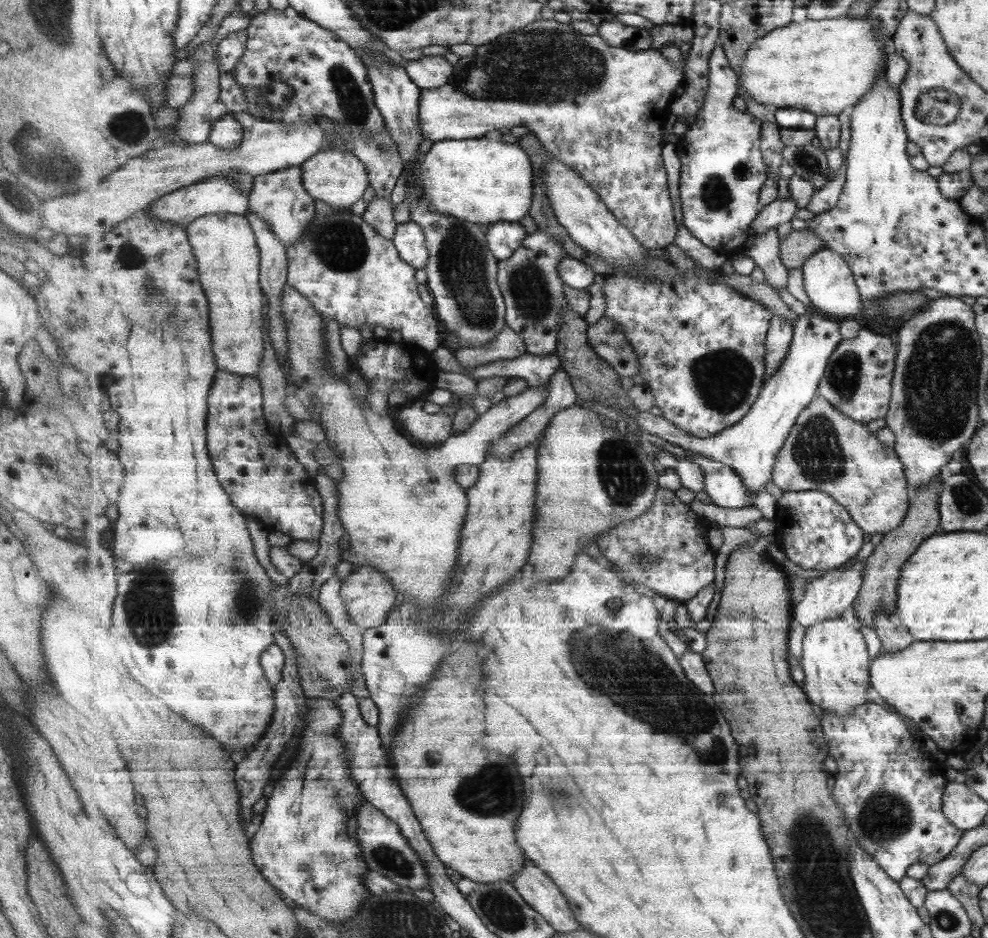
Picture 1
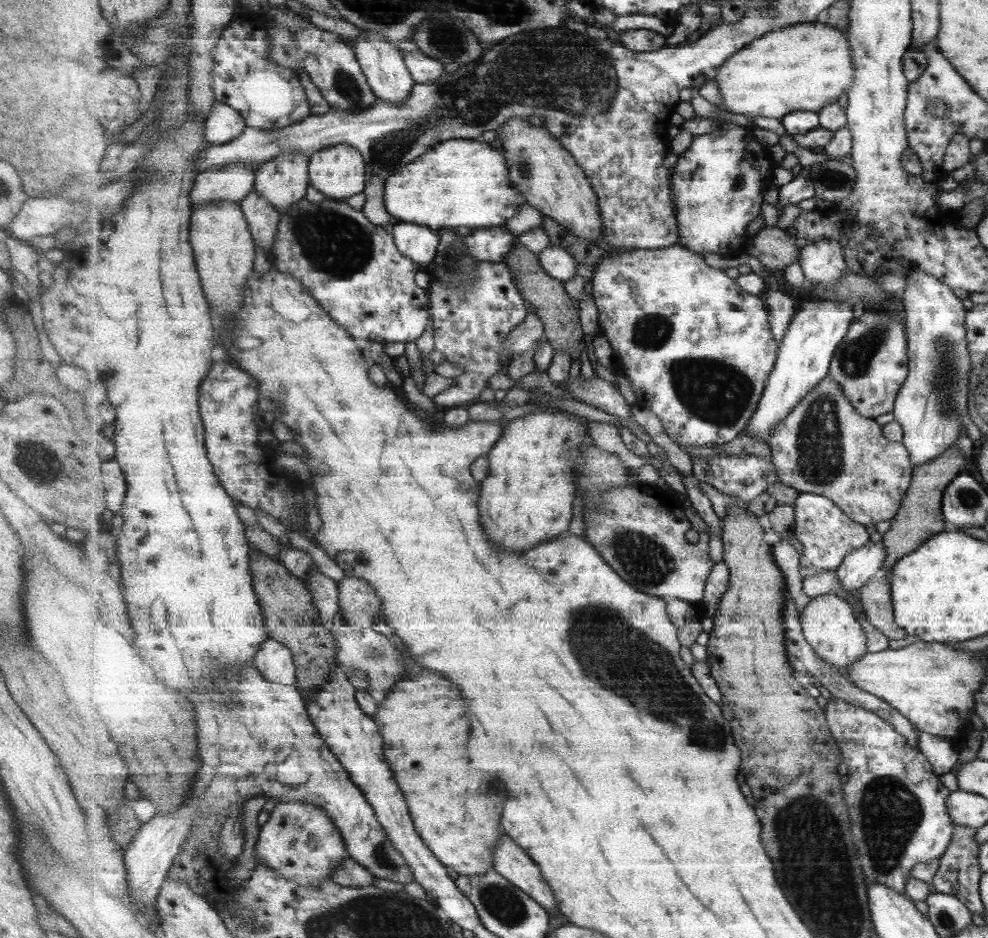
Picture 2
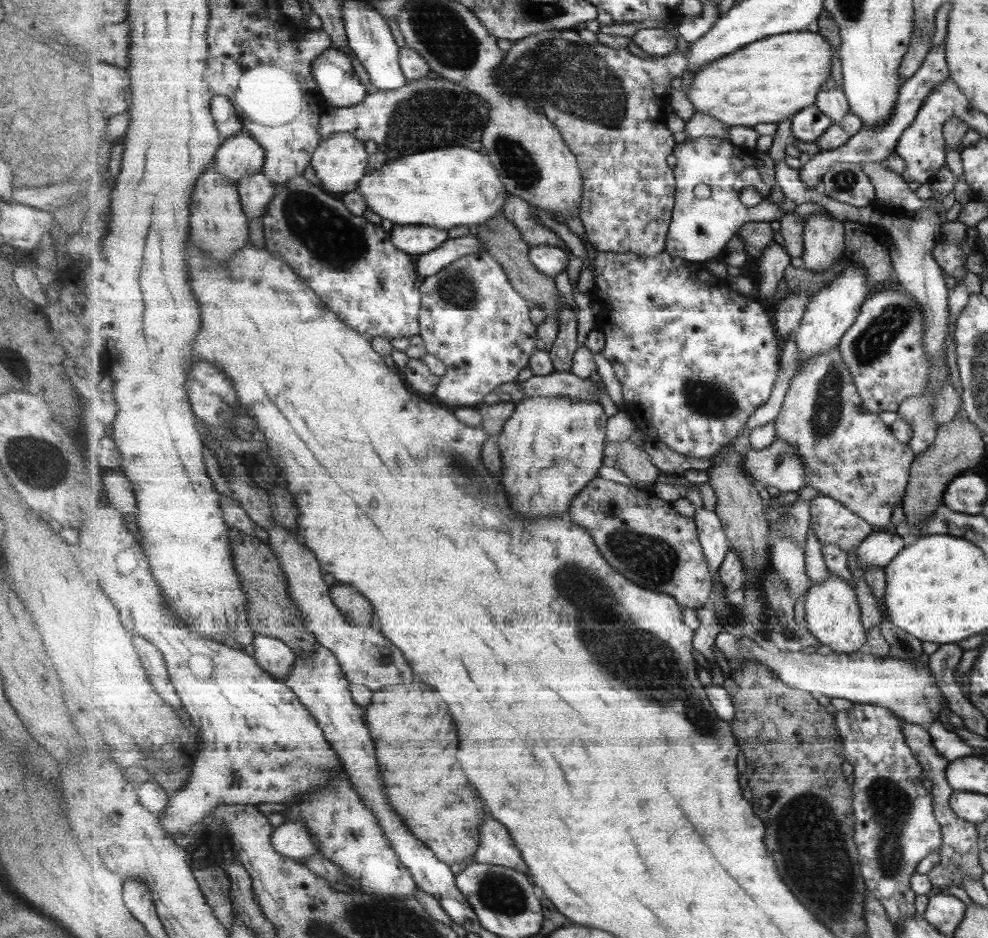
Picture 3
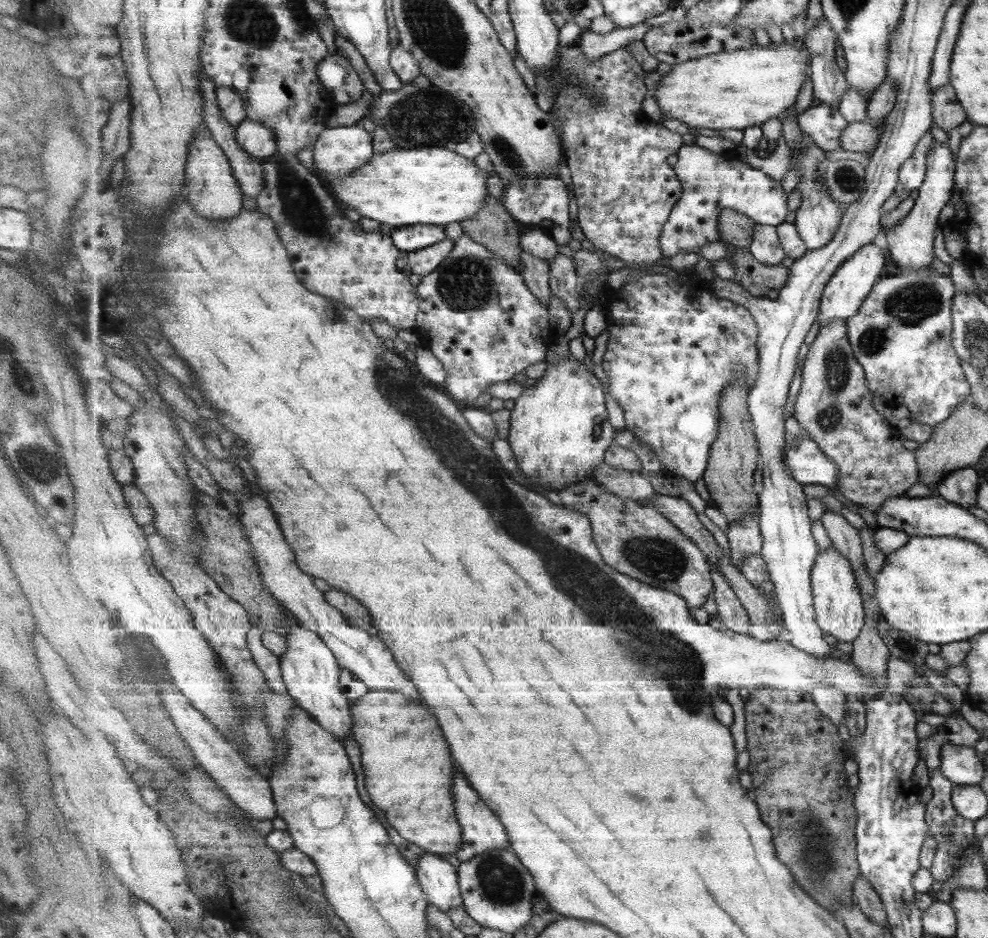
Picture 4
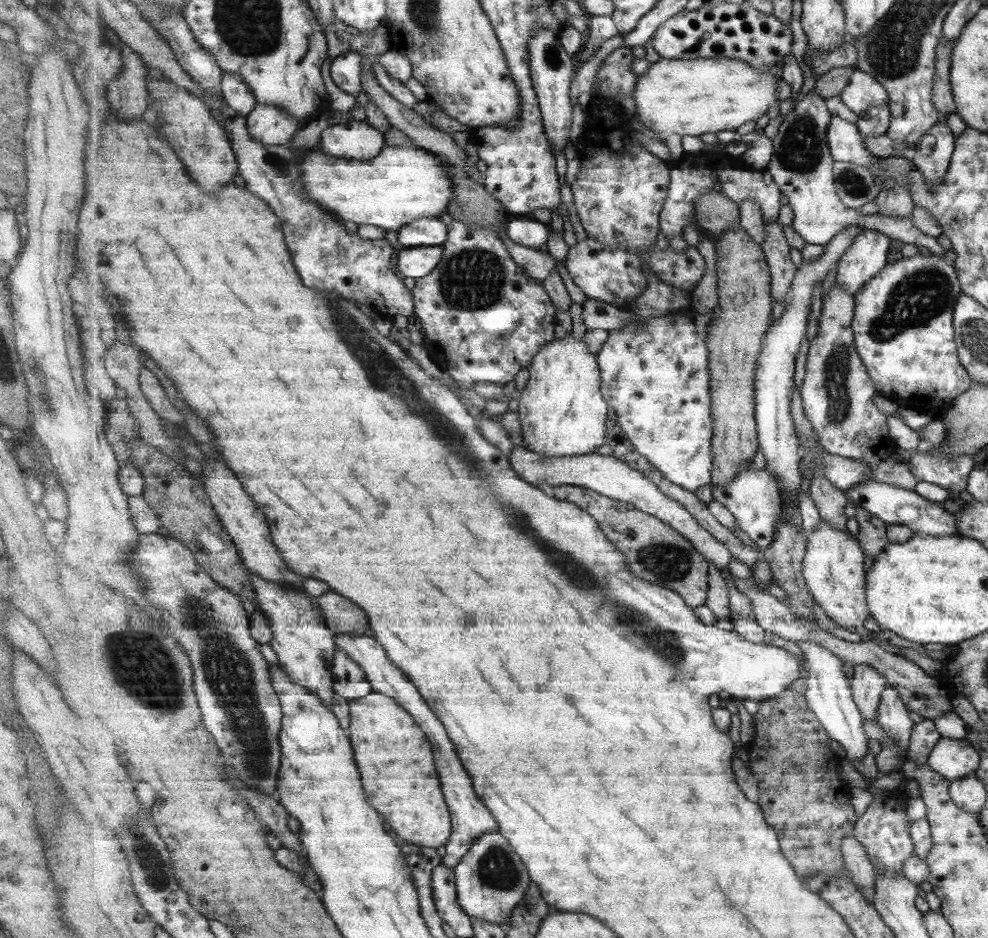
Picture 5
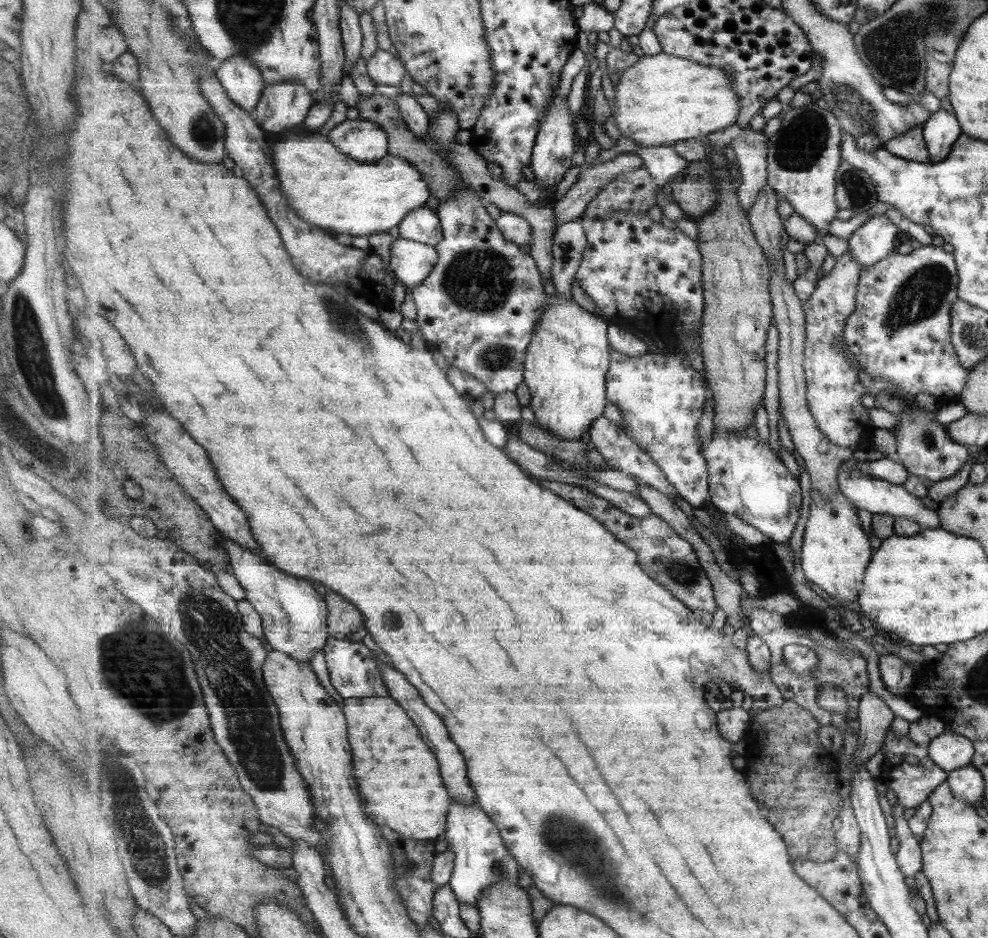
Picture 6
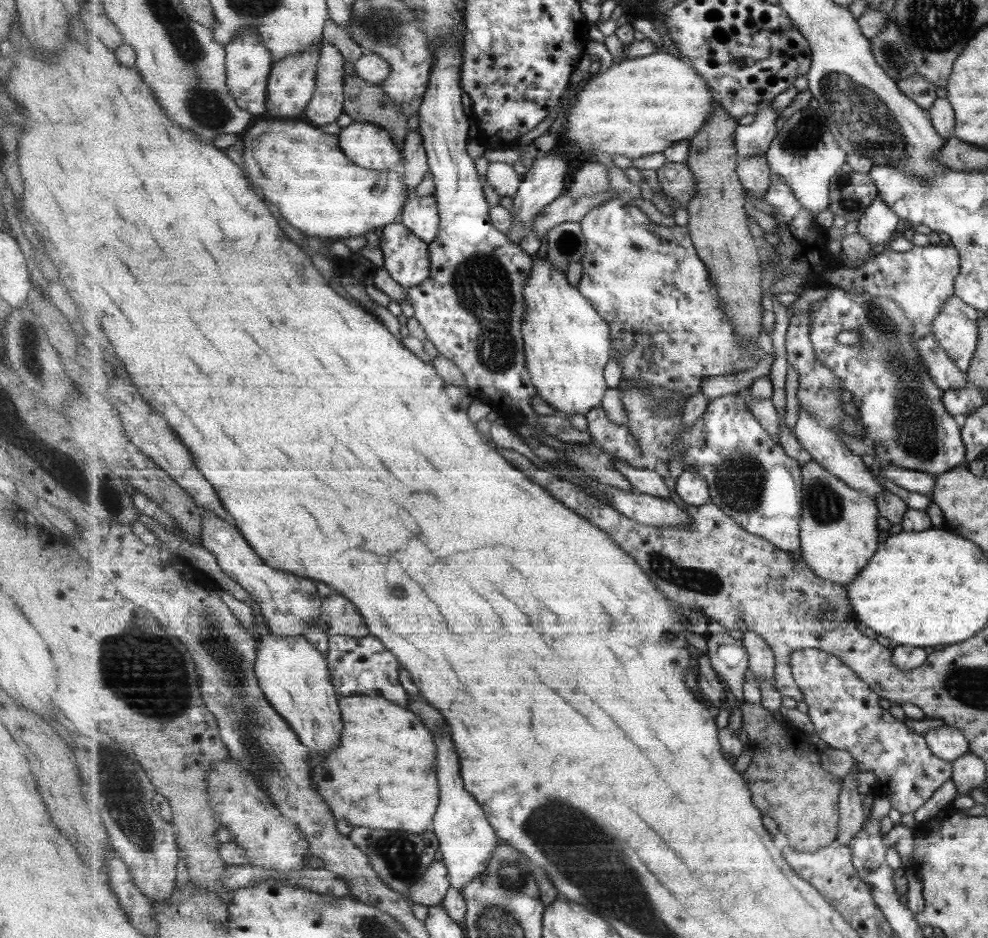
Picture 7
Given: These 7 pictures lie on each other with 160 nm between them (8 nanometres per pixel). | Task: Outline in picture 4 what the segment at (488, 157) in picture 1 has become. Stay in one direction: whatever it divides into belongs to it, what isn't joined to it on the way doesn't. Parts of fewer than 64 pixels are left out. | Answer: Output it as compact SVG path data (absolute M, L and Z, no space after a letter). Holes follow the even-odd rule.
M445 147L403 148L374 154L369 164L358 168L343 180L333 180L331 188L345 206L356 208L365 218L389 224L392 228L416 225L447 226L465 222L480 214L490 195L488 178L491 173L477 168L473 159L465 158Z

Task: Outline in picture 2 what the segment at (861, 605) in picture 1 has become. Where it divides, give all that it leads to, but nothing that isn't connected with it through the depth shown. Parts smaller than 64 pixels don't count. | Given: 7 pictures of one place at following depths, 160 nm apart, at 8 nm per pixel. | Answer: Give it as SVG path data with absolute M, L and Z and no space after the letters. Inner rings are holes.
M954 443L951 448L936 459L925 464L914 465L912 483L905 493L900 511L890 521L890 529L883 534L881 539L887 549L887 558L885 559L882 576L889 575L890 577L893 572L893 565L900 558L919 548L923 542L929 540L934 534L948 529L943 516L941 500L943 500L944 487L947 487L951 480L963 471L964 457L965 455L959 455Z

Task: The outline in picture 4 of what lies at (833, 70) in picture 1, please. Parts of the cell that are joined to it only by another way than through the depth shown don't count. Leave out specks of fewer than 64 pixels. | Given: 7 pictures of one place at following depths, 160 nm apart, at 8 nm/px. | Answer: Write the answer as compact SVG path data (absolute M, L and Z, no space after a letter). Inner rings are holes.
M783 42L767 46L755 45L735 52L720 52L702 56L695 60L671 65L670 73L662 77L654 94L663 112L691 127L713 130L745 130L749 127L762 127L768 120L783 116L789 106L796 104L803 85L808 79L812 58L806 44Z

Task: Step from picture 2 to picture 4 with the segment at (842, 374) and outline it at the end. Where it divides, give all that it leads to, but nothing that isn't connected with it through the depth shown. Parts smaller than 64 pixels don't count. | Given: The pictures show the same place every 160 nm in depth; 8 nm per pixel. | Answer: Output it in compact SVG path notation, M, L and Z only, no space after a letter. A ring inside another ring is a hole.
M932 268L923 271L901 271L900 274L877 280L861 311L848 323L848 337L857 360L863 366L868 387L875 397L883 398L889 408L905 406L911 423L935 426L969 398L970 388L960 366L960 359L952 347L952 300L955 283Z

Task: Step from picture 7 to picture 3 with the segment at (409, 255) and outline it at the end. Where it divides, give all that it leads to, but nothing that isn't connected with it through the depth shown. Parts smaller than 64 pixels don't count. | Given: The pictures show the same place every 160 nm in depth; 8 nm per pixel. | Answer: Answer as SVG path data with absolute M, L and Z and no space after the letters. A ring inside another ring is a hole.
M472 230L467 236L449 238L445 243L432 252L415 257L417 272L420 279L436 276L451 264L465 256L483 251L483 244Z

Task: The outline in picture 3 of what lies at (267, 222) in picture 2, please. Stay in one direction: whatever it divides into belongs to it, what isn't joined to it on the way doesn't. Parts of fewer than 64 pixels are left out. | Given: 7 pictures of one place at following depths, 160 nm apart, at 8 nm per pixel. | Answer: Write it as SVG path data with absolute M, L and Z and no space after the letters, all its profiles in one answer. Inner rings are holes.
M262 172L246 176L238 183L240 199L248 218L259 218L270 210L270 204L279 191Z

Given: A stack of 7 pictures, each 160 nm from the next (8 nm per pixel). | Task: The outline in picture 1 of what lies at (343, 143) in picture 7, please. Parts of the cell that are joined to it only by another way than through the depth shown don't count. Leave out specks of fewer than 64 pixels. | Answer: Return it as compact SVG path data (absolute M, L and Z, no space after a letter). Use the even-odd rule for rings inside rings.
M324 149L313 155L311 159L302 164L304 172L304 187L317 201L330 204L335 211L349 211L355 206L365 190L369 188L370 178L368 169L361 159L353 152L335 151Z

